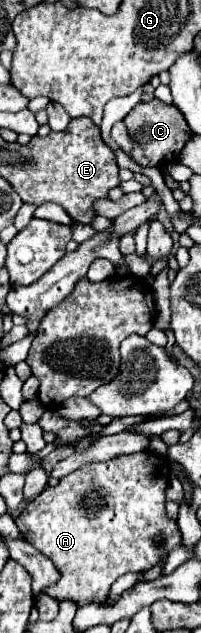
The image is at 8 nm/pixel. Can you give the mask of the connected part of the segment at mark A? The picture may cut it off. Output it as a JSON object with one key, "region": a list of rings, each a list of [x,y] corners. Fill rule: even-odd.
{"region":[[[146,452],[116,456],[116,458],[108,460],[108,462],[92,462],[92,464],[84,464],[84,466],[80,466],[78,470],[70,472],[68,476],[60,478],[58,486],[54,486],[54,488],[52,488],[52,486],[46,486],[46,490],[40,492],[40,494],[38,494],[38,496],[36,496],[24,510],[22,510],[22,514],[16,518],[16,526],[18,526],[20,532],[24,534],[26,542],[30,542],[30,544],[32,544],[36,550],[40,550],[44,556],[48,556],[48,558],[54,562],[54,566],[60,570],[60,574],[62,574],[62,578],[60,578],[54,586],[46,588],[44,594],[52,596],[52,598],[58,600],[58,602],[60,602],[60,600],[74,600],[74,602],[78,602],[78,606],[82,606],[82,604],[86,604],[86,602],[106,602],[106,598],[108,598],[108,594],[110,594],[110,586],[112,586],[122,574],[126,574],[126,572],[150,570],[156,562],[160,562],[160,558],[162,558],[164,554],[168,554],[168,552],[182,540],[182,536],[178,534],[178,524],[166,516],[165,493],[167,486],[168,462],[166,462],[164,458],[160,458],[160,456],[146,454]],[[154,534],[164,534],[164,538],[166,538],[166,540],[164,540],[166,550],[160,550],[160,548],[154,544]]]}

